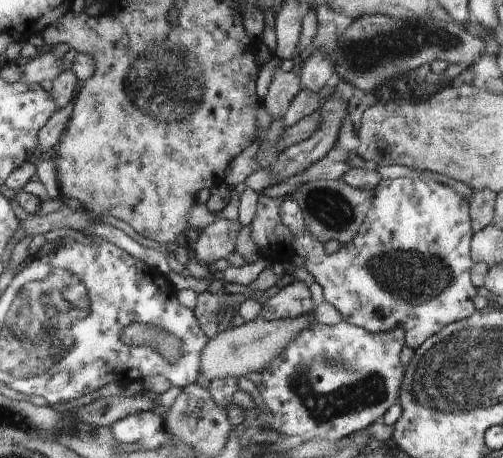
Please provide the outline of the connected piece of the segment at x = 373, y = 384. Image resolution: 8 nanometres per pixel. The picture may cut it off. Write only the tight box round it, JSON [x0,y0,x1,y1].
[258,321,405,441]

